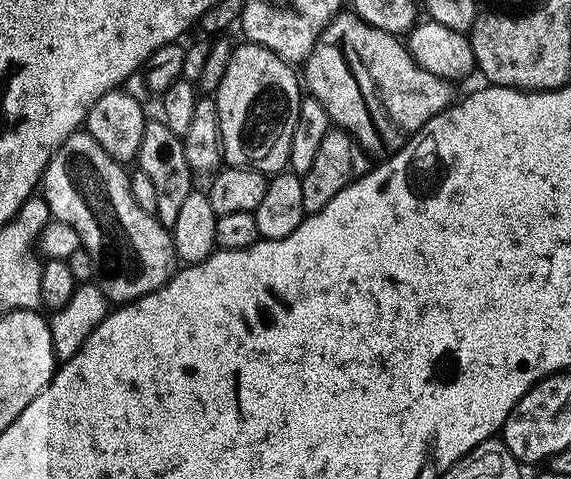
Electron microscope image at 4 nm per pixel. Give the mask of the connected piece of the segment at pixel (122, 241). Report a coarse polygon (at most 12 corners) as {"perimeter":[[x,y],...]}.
{"perimeter":[[87,130],[43,177],[114,305],[169,283],[173,234]]}

